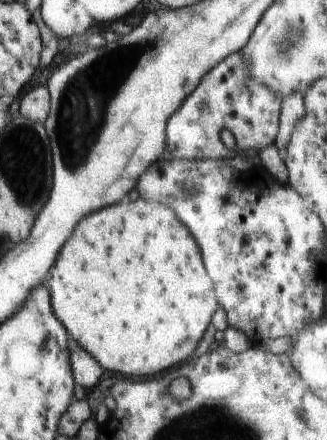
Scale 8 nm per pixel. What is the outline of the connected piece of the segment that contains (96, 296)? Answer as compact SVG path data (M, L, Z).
M141 198L134 200L134 202L125 199L121 203L98 210L84 218L63 246L55 267L48 274L45 287L46 290L50 291L51 306L55 316L63 323L67 335L78 348L88 352L103 370L120 372L120 374L126 374L126 376L138 376L138 378L160 374L162 370L168 370L172 366L180 364L180 360L186 363L186 360L192 356L192 352L198 347L204 332L210 326L212 314L218 308L218 300L216 300L216 294L212 290L212 282L210 282L210 278L204 270L204 264L202 264L200 248L198 248L198 244L196 244L196 240L192 237L188 227L180 222L180 219L170 208L162 208L158 202L146 201Z

